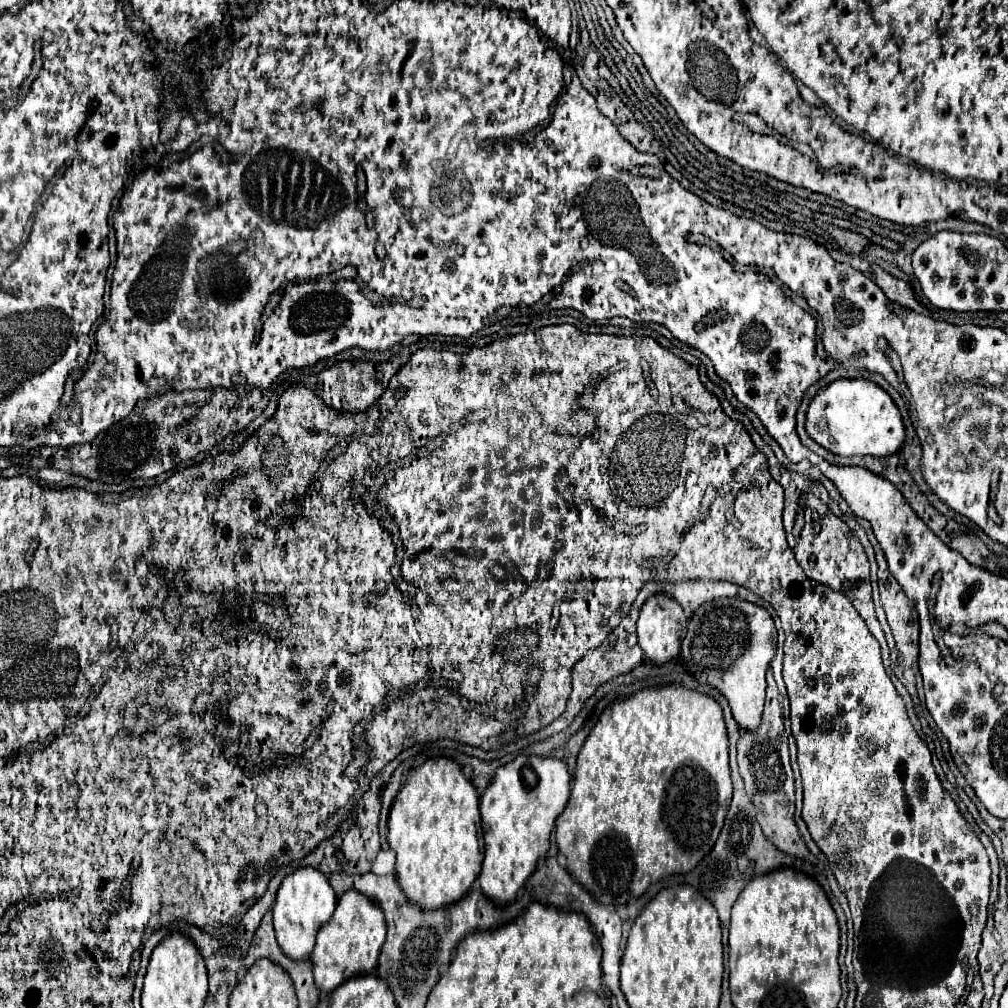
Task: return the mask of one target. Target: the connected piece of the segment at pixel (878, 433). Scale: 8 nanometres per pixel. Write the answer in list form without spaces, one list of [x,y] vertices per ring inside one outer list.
[[[835,380],[821,390],[807,410],[807,434],[835,456],[885,458],[905,446],[905,426],[891,396],[869,380]]]

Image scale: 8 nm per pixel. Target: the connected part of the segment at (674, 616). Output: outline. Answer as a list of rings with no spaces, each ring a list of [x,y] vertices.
[[[653,594],[641,608],[639,620],[637,620],[637,636],[639,636],[639,646],[643,648],[645,656],[653,664],[665,664],[673,660],[679,650],[681,650],[681,640],[685,636],[687,628],[687,618],[683,614],[683,608],[679,608],[677,600],[673,600],[667,594]]]

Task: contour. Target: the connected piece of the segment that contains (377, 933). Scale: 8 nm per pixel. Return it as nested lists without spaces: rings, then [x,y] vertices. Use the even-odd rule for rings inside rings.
[[[347,890],[337,900],[337,908],[333,918],[319,930],[317,944],[311,954],[315,984],[321,992],[333,992],[347,978],[357,974],[371,974],[377,968],[377,958],[381,946],[385,944],[385,916],[377,902],[367,900],[361,892]]]

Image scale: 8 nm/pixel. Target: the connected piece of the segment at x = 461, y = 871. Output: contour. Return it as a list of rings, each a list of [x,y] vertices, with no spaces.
[[[435,758],[413,768],[393,800],[387,842],[397,854],[395,874],[409,902],[437,910],[463,898],[481,872],[483,832],[479,794],[455,760]]]

